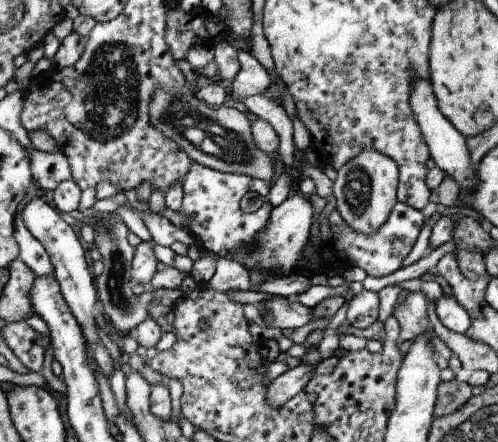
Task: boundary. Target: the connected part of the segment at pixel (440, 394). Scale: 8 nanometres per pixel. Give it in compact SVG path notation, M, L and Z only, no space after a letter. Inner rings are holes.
M457 379L440 381L437 388L437 399L434 405L435 417L446 416L464 406L472 396L472 387L467 382Z

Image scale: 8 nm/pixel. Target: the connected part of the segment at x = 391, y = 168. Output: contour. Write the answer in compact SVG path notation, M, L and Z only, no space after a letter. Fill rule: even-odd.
M363 150L353 161L337 170L333 182L336 208L355 231L373 235L388 220L397 203L398 183L399 168L391 158L375 150Z

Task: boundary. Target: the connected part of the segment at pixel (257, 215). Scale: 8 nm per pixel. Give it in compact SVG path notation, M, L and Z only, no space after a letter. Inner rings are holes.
M195 162L184 187L185 201L182 213L193 218L190 230L201 238L199 248L214 251L222 257L229 256L242 245L252 246L260 232L270 222L275 209L268 202L272 186L268 181L257 179L252 175L225 173ZM250 192L257 192L266 198L266 202L253 213L244 212L242 208L244 196Z

